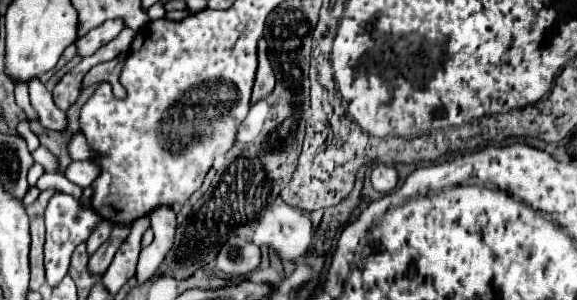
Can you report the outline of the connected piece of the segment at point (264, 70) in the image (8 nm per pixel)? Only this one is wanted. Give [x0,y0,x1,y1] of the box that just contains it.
[251,39,275,101]

